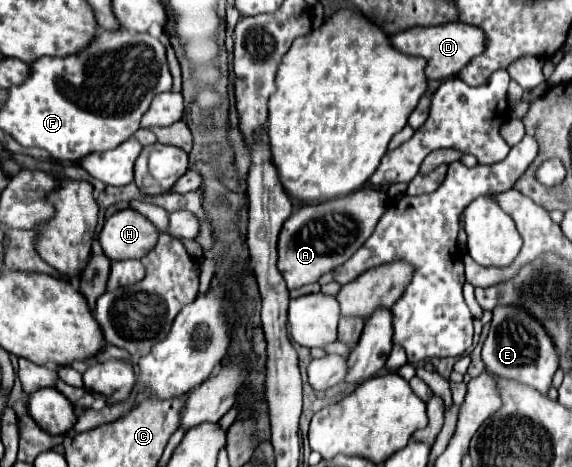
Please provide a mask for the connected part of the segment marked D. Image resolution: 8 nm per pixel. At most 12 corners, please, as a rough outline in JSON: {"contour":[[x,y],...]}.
{"contour":[[466,22],[416,26],[392,36],[426,58],[428,80],[454,78],[486,48]]}

